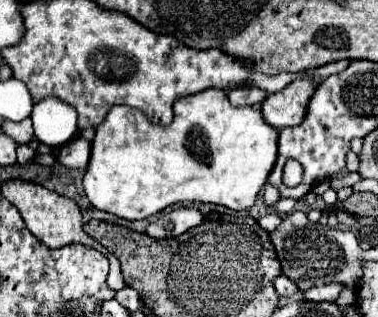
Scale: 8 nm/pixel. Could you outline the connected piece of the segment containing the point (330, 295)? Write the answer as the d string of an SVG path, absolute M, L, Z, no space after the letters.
M329 283L329 285L315 287L315 289L307 291L305 299L311 299L311 301L337 301L339 295L343 293L343 289L345 289L343 283Z

